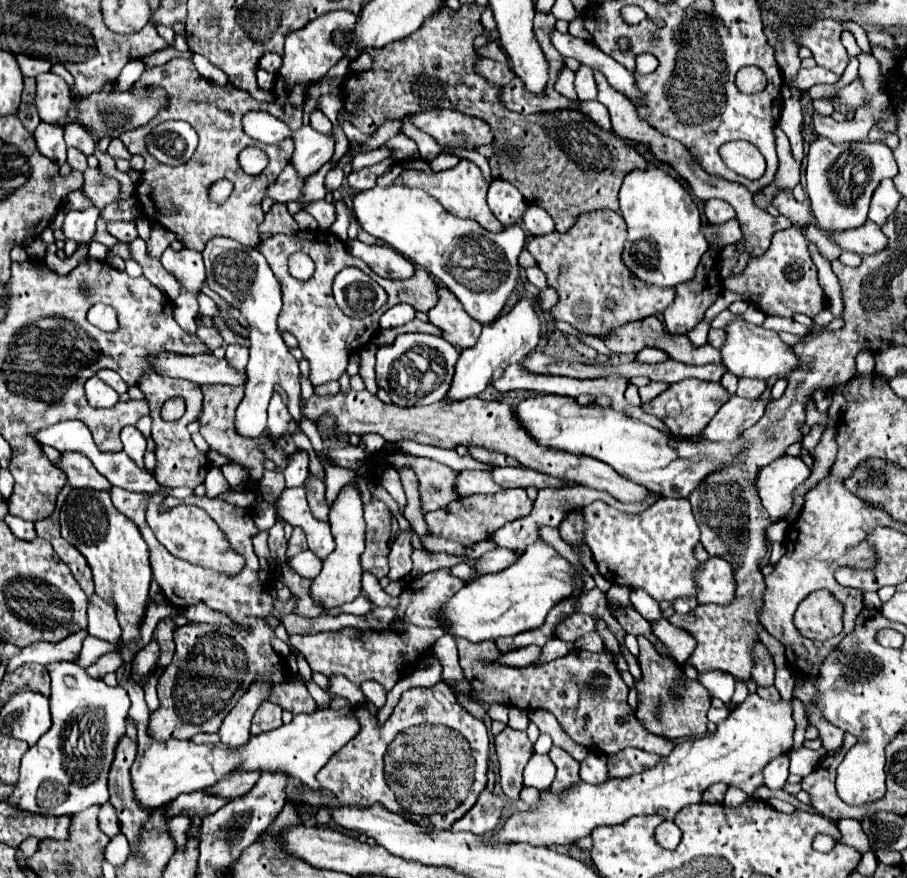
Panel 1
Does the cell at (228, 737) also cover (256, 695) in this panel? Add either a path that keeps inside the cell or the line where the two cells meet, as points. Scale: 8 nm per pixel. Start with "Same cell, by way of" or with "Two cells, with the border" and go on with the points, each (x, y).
Same cell, by way of (232, 725)

